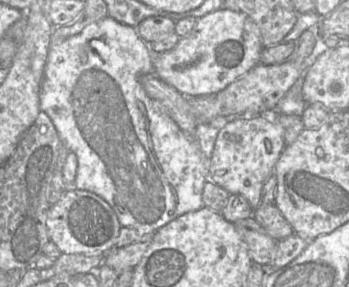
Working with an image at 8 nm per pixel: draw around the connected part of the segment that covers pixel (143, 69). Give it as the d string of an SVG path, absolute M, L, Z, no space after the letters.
M104 17L80 33L49 46L39 95L40 110L51 119L61 144L77 157L75 188L102 197L113 208L121 227L135 228L144 235L204 206L202 194L209 179L208 163L220 131L211 122L198 122L196 138L190 138L146 94L139 77L154 73L154 56L136 28Z

